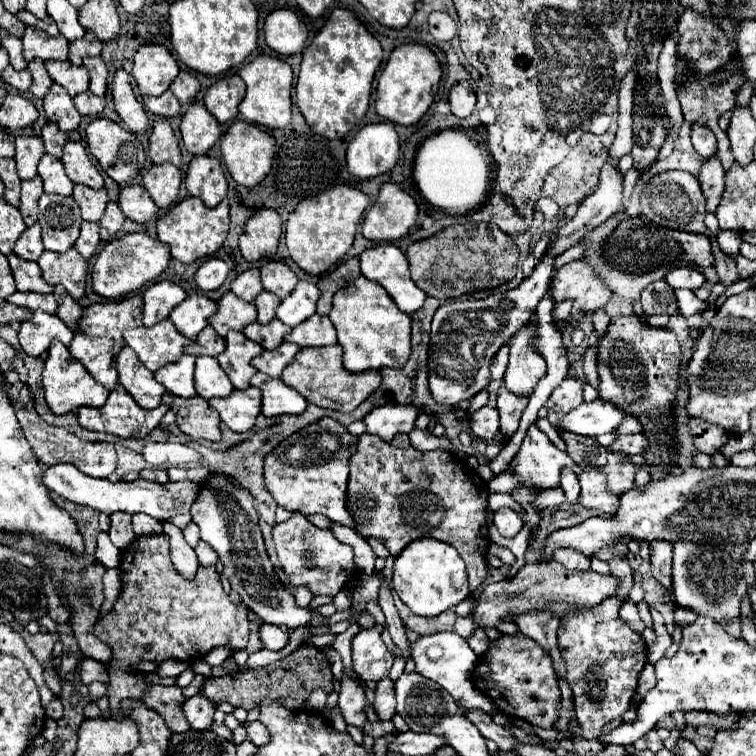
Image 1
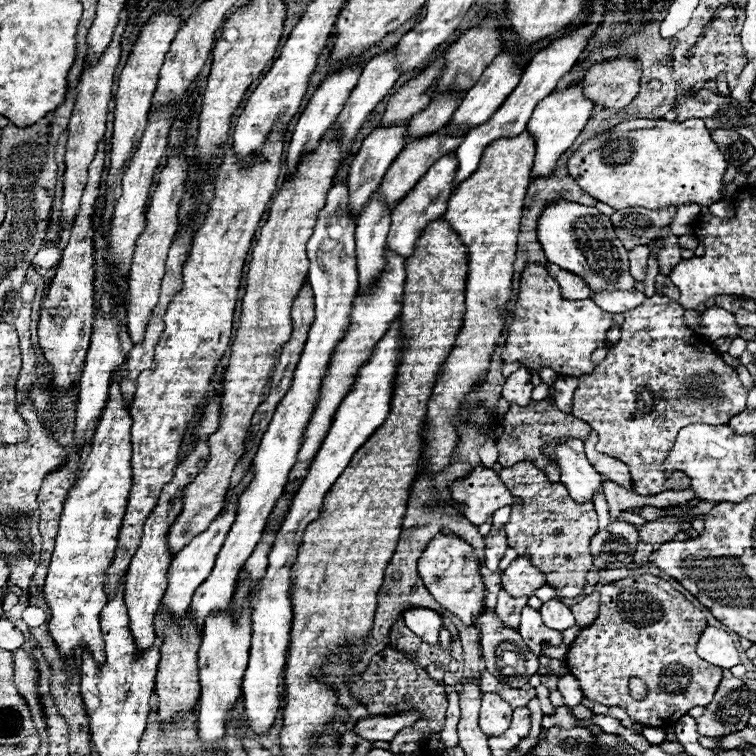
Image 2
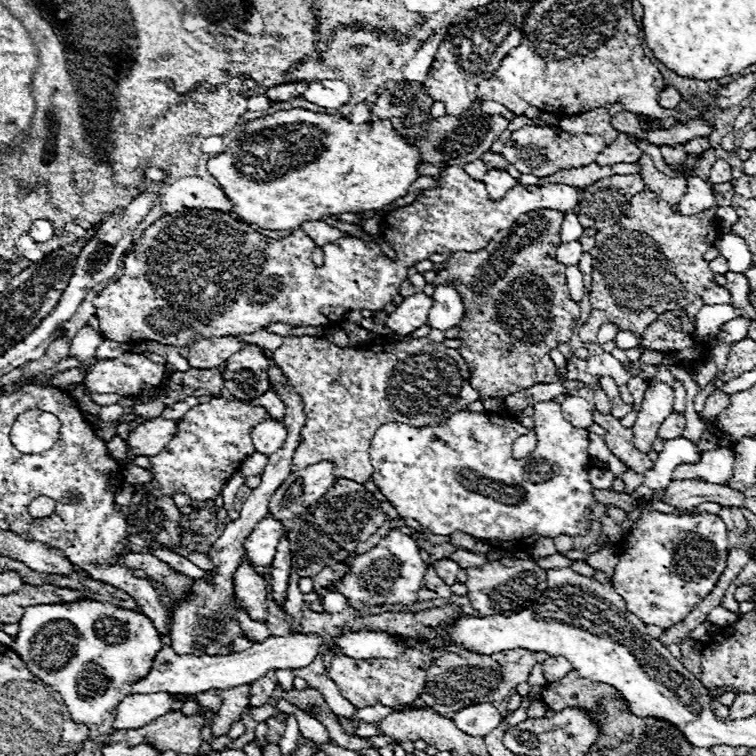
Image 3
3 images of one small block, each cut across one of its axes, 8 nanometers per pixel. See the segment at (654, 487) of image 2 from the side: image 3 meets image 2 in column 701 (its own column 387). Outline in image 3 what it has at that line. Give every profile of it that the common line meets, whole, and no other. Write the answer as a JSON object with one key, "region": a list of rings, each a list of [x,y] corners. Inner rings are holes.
{"region":[[[284,336],[282,346],[272,352],[272,360],[276,360],[276,366],[288,376],[288,384],[292,384],[304,400],[306,424],[300,432],[300,444],[292,456],[292,464],[296,468],[306,468],[320,460],[328,460],[336,464],[338,478],[356,480],[360,484],[372,480],[370,440],[380,424],[388,420],[416,426],[436,424],[444,420],[444,416],[452,416],[452,412],[460,412],[460,408],[468,408],[480,398],[470,386],[470,370],[460,352],[428,338],[402,336],[392,344],[374,344],[374,348],[340,348],[328,338]]]}

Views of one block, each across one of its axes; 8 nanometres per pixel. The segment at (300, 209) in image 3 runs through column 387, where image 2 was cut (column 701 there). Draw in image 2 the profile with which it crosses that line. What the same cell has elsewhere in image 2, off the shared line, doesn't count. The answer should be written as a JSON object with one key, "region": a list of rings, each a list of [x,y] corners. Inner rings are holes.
{"region":[[[632,118],[620,122],[610,132],[596,136],[584,142],[568,160],[570,176],[576,178],[578,186],[590,194],[592,198],[622,210],[642,206],[648,210],[662,210],[668,206],[684,206],[684,204],[700,204],[710,206],[722,200],[724,172],[728,164],[718,144],[712,140],[710,130],[702,120],[684,120],[684,122],[668,122],[668,120],[650,120],[650,118]]]}

